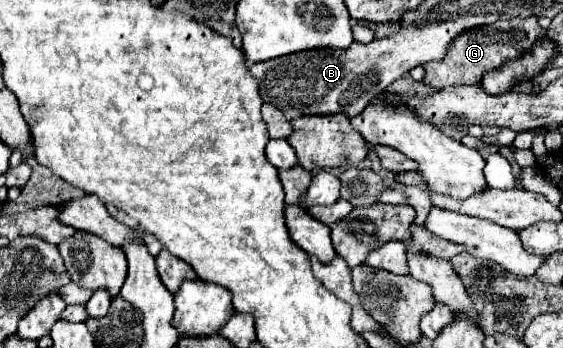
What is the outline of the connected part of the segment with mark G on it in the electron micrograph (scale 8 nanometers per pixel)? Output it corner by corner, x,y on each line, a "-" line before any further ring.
515,17
509,21
497,21
487,27
477,27
471,31
465,31
455,39
451,49
441,61
431,61
425,67
425,79
423,83
433,89
443,89
449,85
475,85
481,83
483,75
503,67
505,63
519,59
527,51
531,51
533,43
545,35
545,29
539,27
537,17

